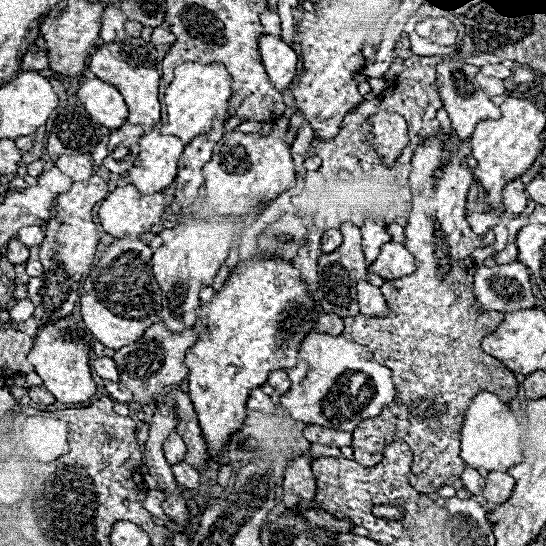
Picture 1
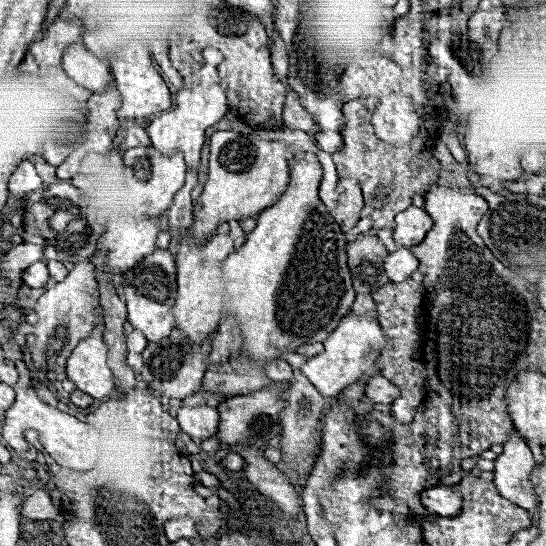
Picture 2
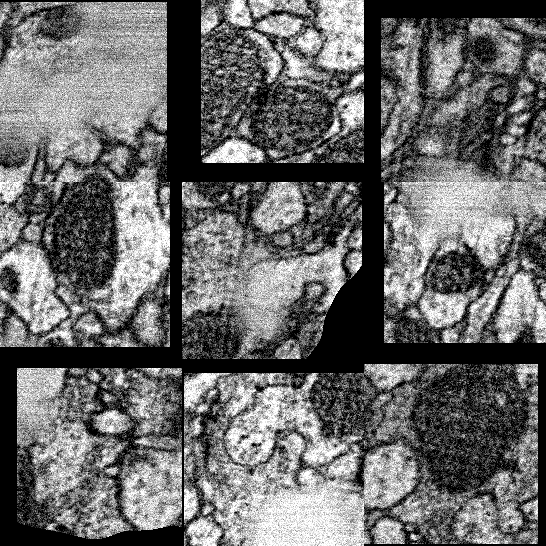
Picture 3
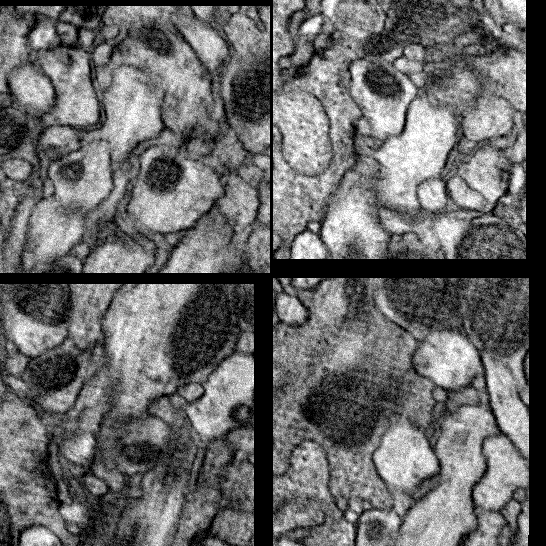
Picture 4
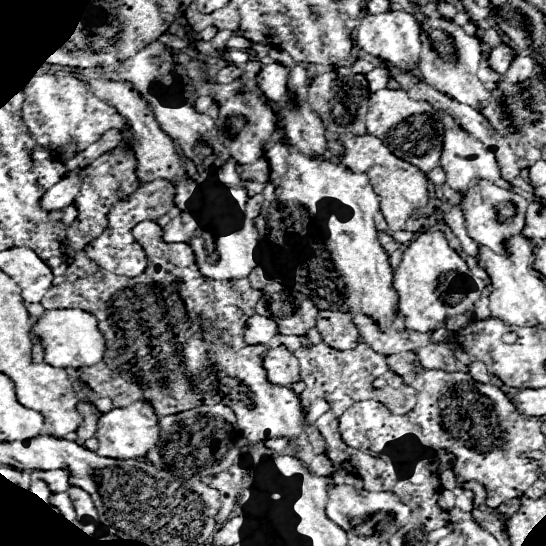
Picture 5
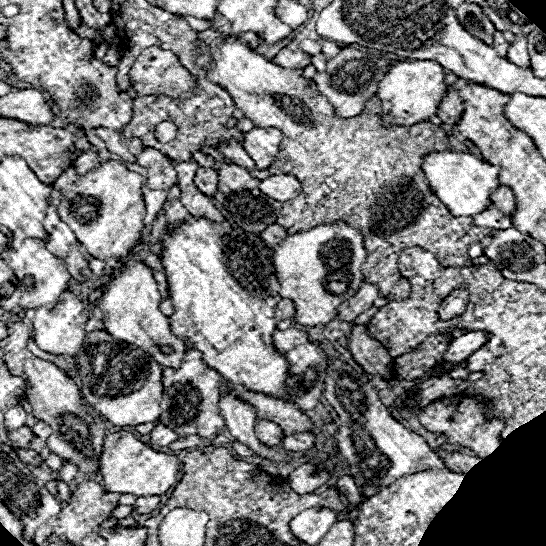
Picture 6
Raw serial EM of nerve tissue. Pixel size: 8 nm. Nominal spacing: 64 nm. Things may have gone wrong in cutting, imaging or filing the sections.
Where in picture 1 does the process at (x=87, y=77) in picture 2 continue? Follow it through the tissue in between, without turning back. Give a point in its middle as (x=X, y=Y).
(x=105, y=105)

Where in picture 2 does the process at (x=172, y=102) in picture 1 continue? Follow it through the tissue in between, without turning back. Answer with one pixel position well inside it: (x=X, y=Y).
(x=182, y=131)

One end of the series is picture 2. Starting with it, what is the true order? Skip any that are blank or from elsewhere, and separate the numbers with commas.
2, 3, 5, 4, 6, 1

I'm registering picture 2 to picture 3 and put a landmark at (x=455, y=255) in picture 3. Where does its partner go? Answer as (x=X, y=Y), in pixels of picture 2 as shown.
(x=155, y=264)

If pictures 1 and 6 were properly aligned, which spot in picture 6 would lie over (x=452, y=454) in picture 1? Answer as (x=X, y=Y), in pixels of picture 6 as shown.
(x=450, y=220)

